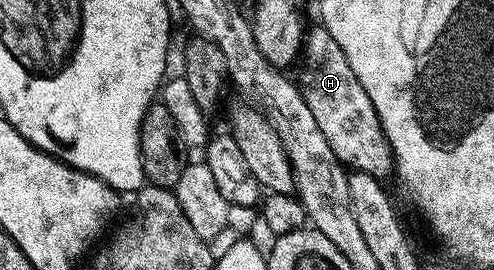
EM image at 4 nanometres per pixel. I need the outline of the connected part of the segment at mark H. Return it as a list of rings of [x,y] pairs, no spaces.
[[[323,26],[311,27],[306,34],[298,83],[305,103],[312,111],[320,132],[328,140],[339,162],[355,171],[370,174],[379,180],[393,173],[394,158],[387,137],[383,134],[379,114],[364,86],[356,78],[338,41]]]

